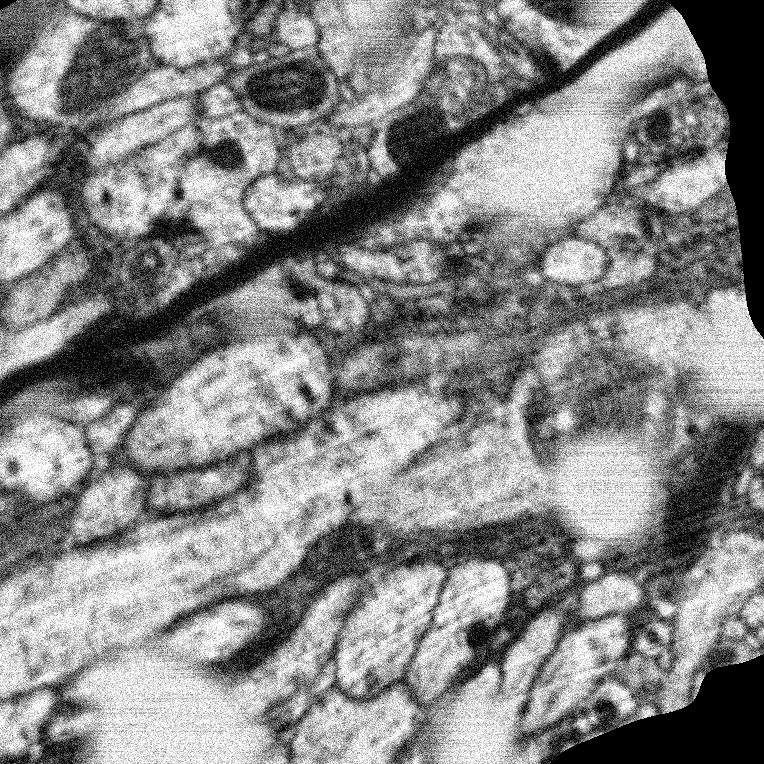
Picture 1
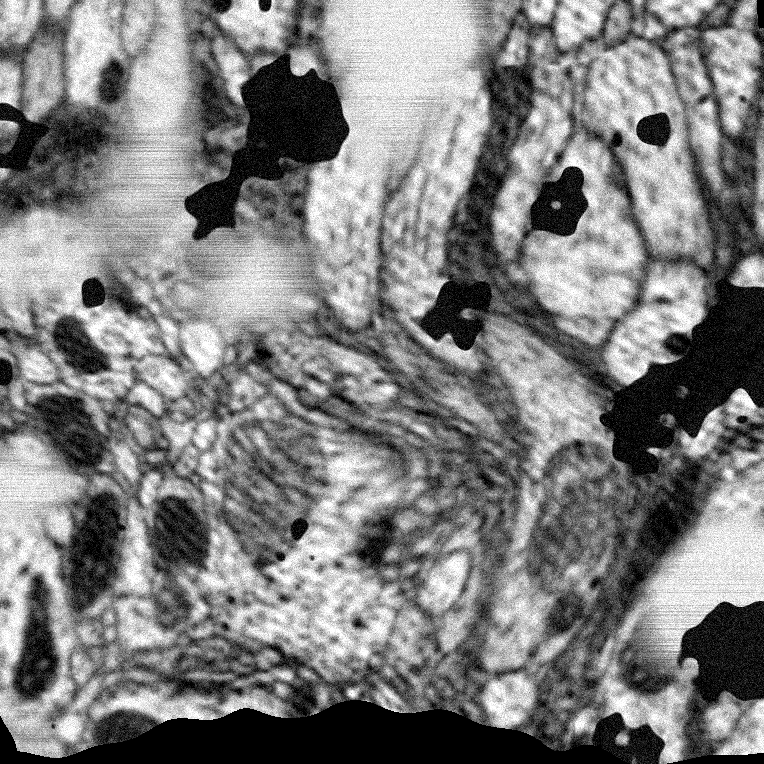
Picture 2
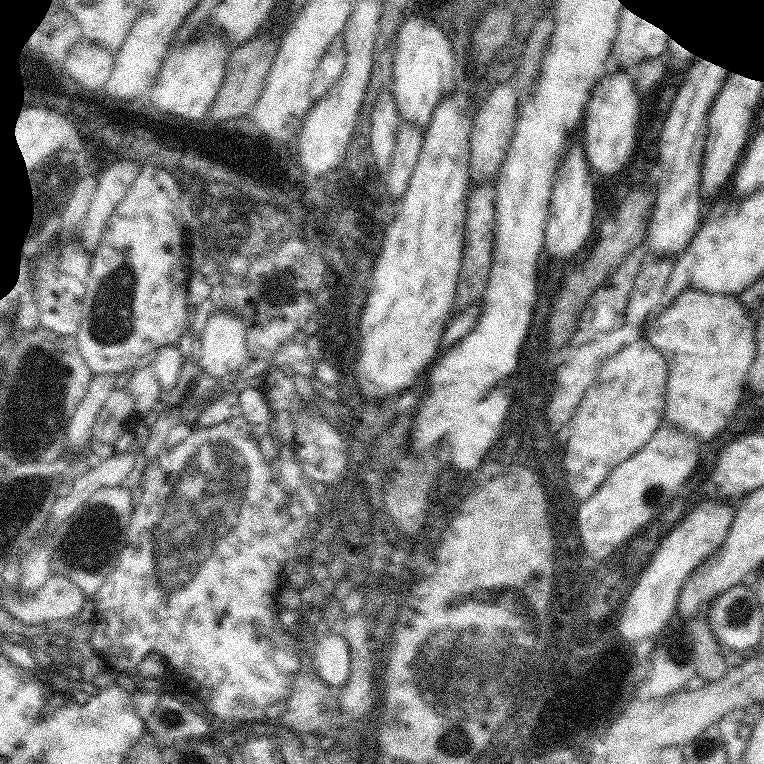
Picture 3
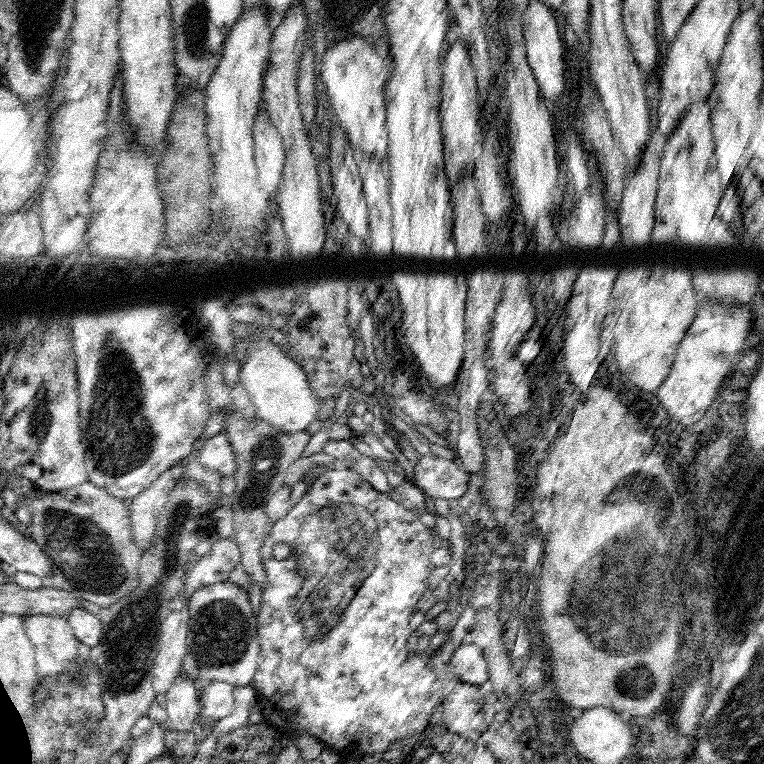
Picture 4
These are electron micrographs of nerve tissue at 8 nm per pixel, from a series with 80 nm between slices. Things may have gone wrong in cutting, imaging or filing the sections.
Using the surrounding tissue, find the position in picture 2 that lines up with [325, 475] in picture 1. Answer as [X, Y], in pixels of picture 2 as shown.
[416, 264]

